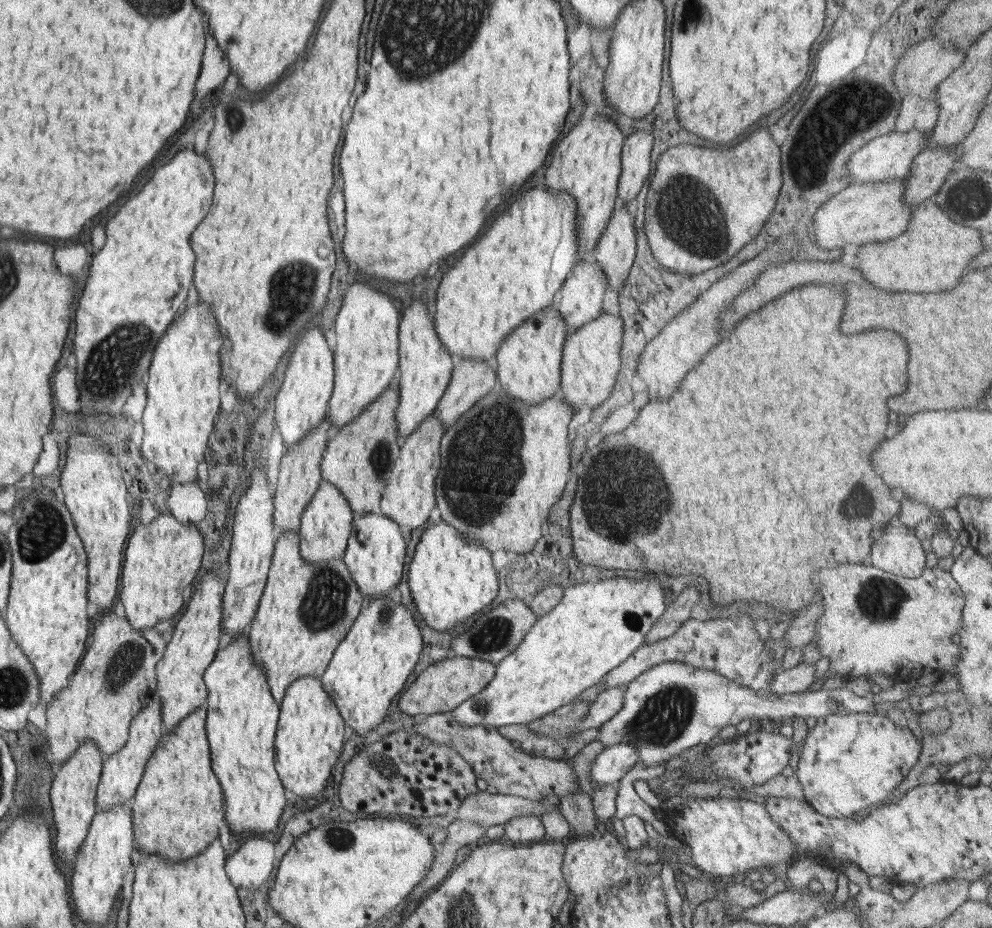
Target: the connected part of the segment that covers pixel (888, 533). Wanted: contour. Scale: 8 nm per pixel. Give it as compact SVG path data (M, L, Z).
M897 519L890 520L871 545L867 561L884 572L898 576L922 576L926 554L922 549L922 541L914 533L914 529L906 527Z

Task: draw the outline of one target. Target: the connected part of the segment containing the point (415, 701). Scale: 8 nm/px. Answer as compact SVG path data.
M450 655L426 668L398 701L397 709L410 718L417 719L434 713L452 712L465 700L486 688L495 677L496 665L479 658Z

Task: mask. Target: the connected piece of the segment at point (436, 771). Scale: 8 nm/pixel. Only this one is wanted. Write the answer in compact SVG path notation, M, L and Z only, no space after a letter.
M410 729L394 731L382 741L358 750L350 763L345 766L342 780L338 782L340 802L343 808L353 814L380 812L393 817L421 817L426 821L432 816L448 814L450 810L457 811L468 795L478 791L477 776L472 768L473 766L450 746L436 744L425 736L414 734Z

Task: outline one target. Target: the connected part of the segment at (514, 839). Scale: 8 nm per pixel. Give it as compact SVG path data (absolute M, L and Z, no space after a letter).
M535 815L517 816L504 825L504 841L513 844L540 842L546 834L544 823Z

